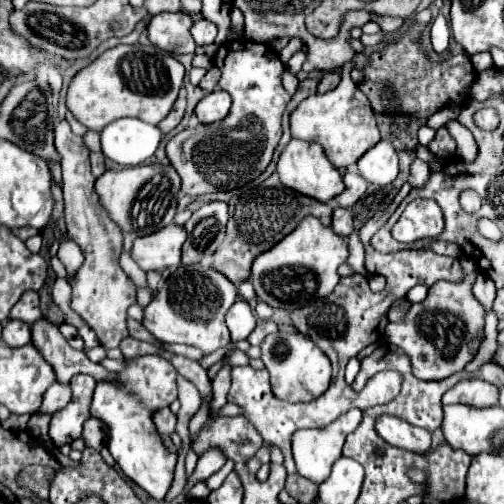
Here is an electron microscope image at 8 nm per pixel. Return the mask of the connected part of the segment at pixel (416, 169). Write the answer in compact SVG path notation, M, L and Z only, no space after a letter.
M414 160L414 162L412 162L412 168L410 168L410 178L408 178L410 186L416 188L416 190L420 190L420 188L426 186L428 178L430 178L430 168L428 168L428 164L422 162L422 160Z

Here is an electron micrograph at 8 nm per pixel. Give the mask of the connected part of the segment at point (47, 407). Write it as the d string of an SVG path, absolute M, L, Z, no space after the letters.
M54 382L46 394L44 394L44 402L38 410L38 414L54 414L58 408L64 408L64 402L68 398L68 386L60 386L58 382Z

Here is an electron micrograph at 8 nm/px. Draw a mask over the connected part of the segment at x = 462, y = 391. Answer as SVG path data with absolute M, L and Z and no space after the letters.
M470 378L470 380L460 380L454 388L450 388L444 396L442 396L442 404L468 404L468 406L476 406L476 408L486 408L486 406L494 406L498 404L498 388L478 380L478 378Z

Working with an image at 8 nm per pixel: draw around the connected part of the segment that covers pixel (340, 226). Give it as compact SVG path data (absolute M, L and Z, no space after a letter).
M338 206L338 208L334 210L332 228L334 228L334 230L336 230L336 234L340 234L340 236L350 236L350 232L354 230L350 208L340 208L340 206Z

